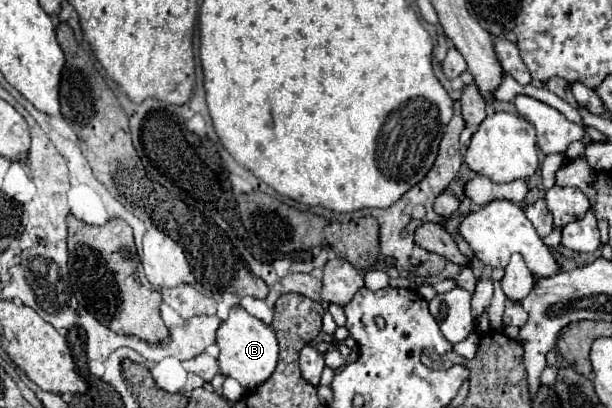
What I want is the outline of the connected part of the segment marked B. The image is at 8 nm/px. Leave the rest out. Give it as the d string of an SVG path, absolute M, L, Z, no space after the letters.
M234 307L230 311L230 317L218 329L216 343L220 347L220 357L218 357L220 373L236 379L246 391L254 391L264 381L268 381L268 377L274 373L276 361L278 361L276 335L268 325L264 325L260 319L252 317L246 309Z

